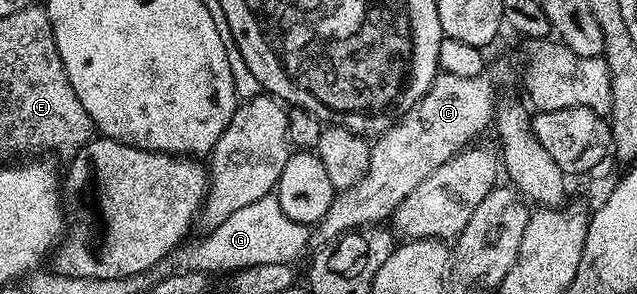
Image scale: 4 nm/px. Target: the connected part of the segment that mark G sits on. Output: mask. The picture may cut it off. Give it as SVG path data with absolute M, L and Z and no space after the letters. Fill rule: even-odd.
M274 195L256 199L256 203L240 207L240 211L232 211L224 223L205 235L207 237L200 238L195 245L187 244L169 258L168 265L171 265L170 269L174 273L202 272L214 275L219 269L223 275L229 275L238 269L256 267L260 263L290 265L305 251L310 237L312 241L311 230L288 219L288 215L284 215L284 207L280 207L277 196Z

